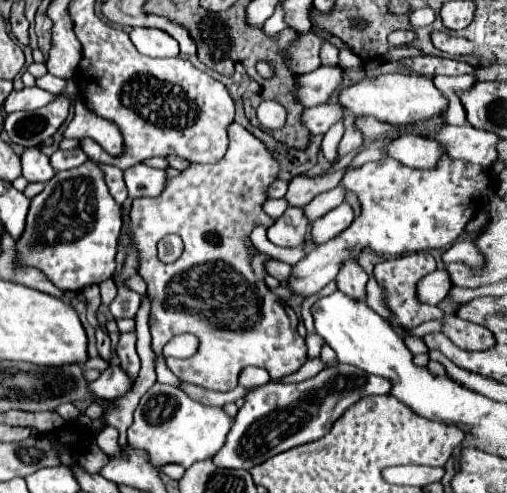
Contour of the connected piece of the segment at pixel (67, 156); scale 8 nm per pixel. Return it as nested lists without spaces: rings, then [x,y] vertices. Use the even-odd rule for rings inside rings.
[[[76,147],[76,149],[70,149],[70,151],[62,151],[58,149],[52,157],[50,157],[50,163],[56,171],[66,171],[66,169],[74,169],[82,163],[86,163],[88,157],[86,153],[82,151],[82,147]]]

